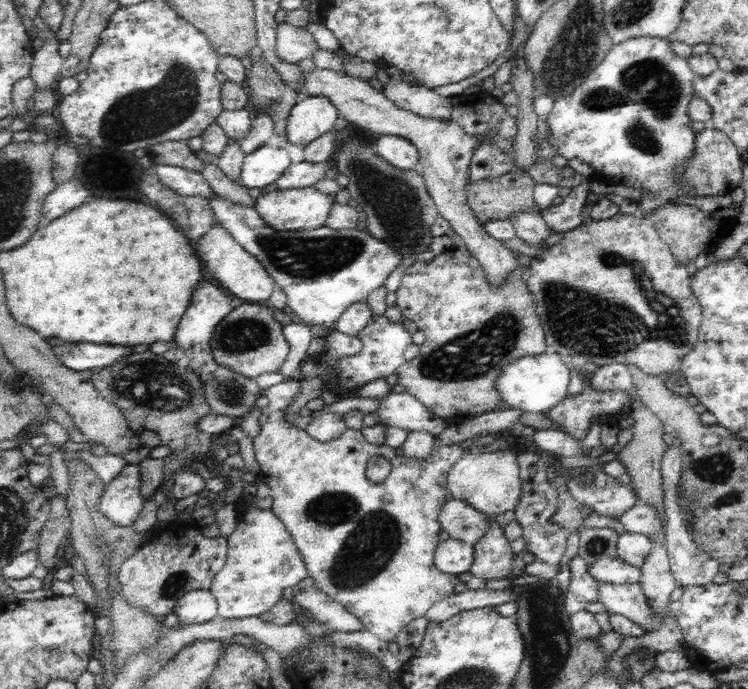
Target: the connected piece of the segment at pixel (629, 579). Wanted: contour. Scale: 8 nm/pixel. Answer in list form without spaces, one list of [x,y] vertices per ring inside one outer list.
[[[602,558],[587,564],[588,573],[598,582],[634,584],[641,577],[641,567],[630,565],[618,558]]]

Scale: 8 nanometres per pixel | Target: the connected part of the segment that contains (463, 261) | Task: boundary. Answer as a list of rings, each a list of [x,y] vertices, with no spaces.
[[[456,248],[435,256],[429,262],[417,260],[404,271],[396,291],[395,306],[405,318],[425,331],[426,340],[420,346],[420,354],[414,360],[402,364],[396,370],[396,375],[406,393],[418,399],[432,415],[455,423],[495,410],[502,405],[495,381],[504,372],[504,367],[518,358],[550,351],[535,301],[524,285],[522,274],[523,269],[519,266],[508,274],[502,286],[489,286],[479,260],[468,250],[462,252]]]

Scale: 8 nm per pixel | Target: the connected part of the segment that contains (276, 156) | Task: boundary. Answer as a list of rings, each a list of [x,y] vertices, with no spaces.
[[[261,146],[244,157],[240,183],[246,188],[268,186],[280,178],[292,162],[294,159],[286,149]]]

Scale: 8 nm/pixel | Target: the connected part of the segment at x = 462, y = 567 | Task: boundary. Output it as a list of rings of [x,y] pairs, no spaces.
[[[449,538],[437,544],[433,550],[433,562],[445,574],[459,575],[471,570],[473,550],[473,544]]]

